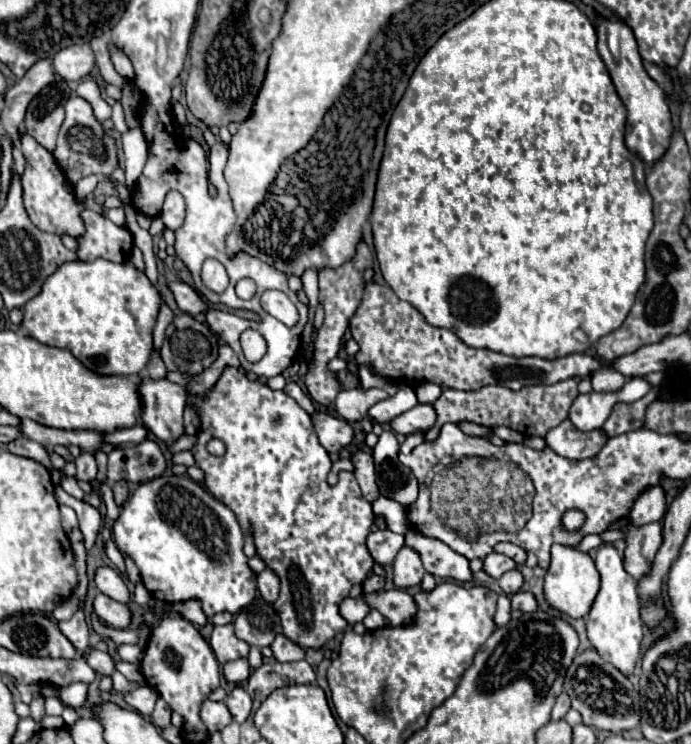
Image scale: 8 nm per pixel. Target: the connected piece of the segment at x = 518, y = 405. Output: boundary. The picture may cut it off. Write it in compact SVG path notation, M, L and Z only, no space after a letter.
M561 380L551 386L525 386L517 392L505 388L505 386L485 386L475 392L459 392L445 388L443 394L433 404L437 412L437 426L443 426L447 422L459 424L459 422L475 422L481 426L507 426L523 436L545 436L551 428L559 426L571 408L571 402L579 396L577 392L577 380Z

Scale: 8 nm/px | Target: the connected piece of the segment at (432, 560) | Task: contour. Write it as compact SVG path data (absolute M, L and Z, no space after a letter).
M409 530L405 534L405 544L421 554L423 566L429 574L441 580L459 580L459 582L473 582L475 576L469 568L469 560L461 554L453 552L447 544L427 538L415 530Z

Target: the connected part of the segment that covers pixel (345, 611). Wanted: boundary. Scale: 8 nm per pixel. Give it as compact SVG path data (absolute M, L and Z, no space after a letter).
M359 596L359 598L345 598L345 600L341 602L341 616L343 616L349 624L361 622L369 612L371 612L371 608L367 606L367 602L365 602L363 596Z

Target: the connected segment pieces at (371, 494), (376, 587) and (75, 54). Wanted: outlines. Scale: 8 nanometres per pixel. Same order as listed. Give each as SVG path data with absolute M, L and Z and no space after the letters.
M357 452L353 454L353 464L355 464L355 476L357 476L357 482L361 486L361 492L363 492L363 498L367 502L373 502L377 500L379 496L379 488L375 484L375 468L373 468L373 458L369 452Z
M369 574L369 576L363 580L363 592L365 592L365 594L381 592L381 590L383 590L383 584L385 584L385 578L381 578L381 576L377 576L377 574Z
M89 44L67 46L53 56L55 72L67 82L85 78L93 70L93 66L95 66L95 56Z

